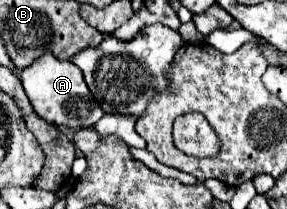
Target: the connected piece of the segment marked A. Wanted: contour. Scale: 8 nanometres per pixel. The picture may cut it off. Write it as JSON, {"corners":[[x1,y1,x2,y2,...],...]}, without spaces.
{"corners":[[45,54,21,72,21,82,33,110,53,126,69,126,73,130,91,128,105,114,91,96,81,70,73,62,61,62,53,54]]}

